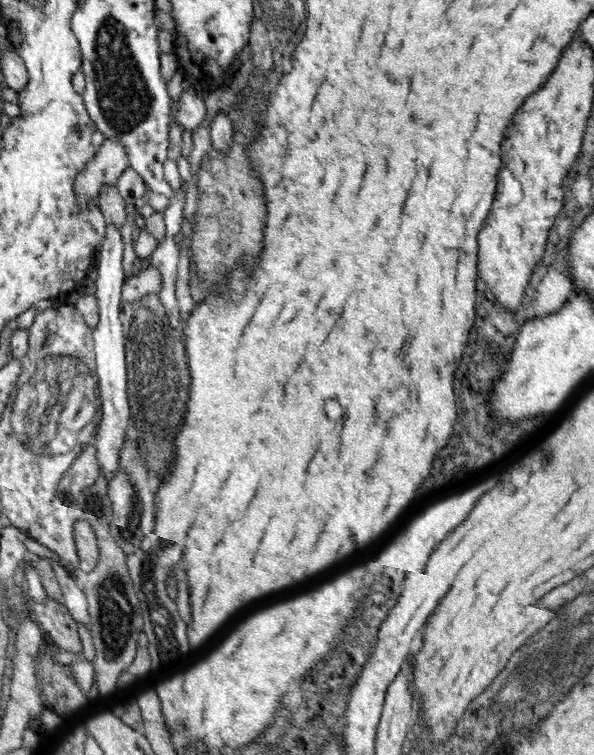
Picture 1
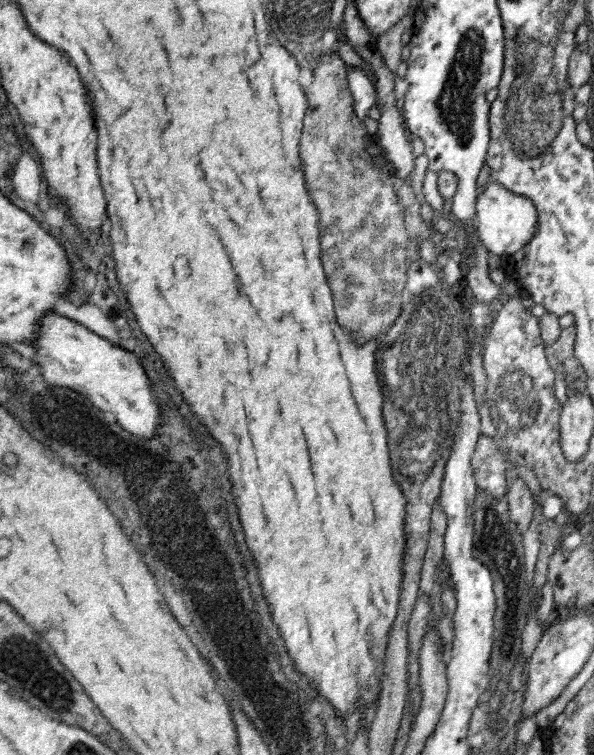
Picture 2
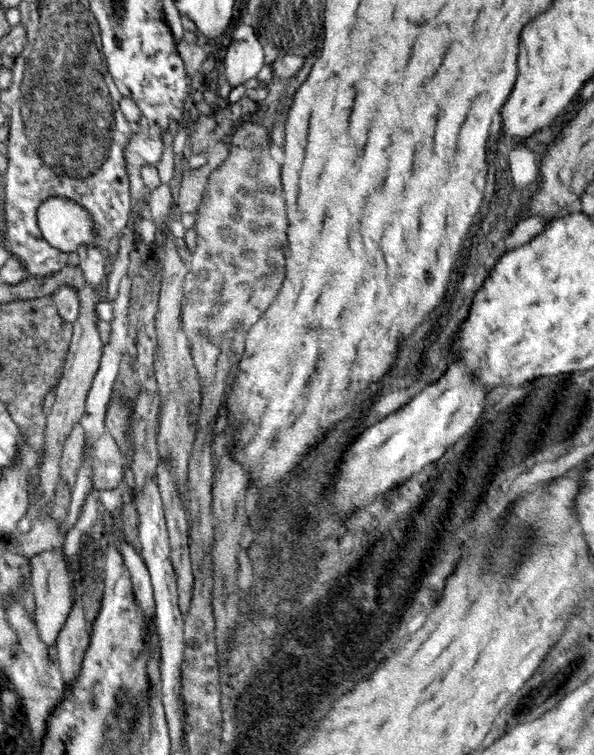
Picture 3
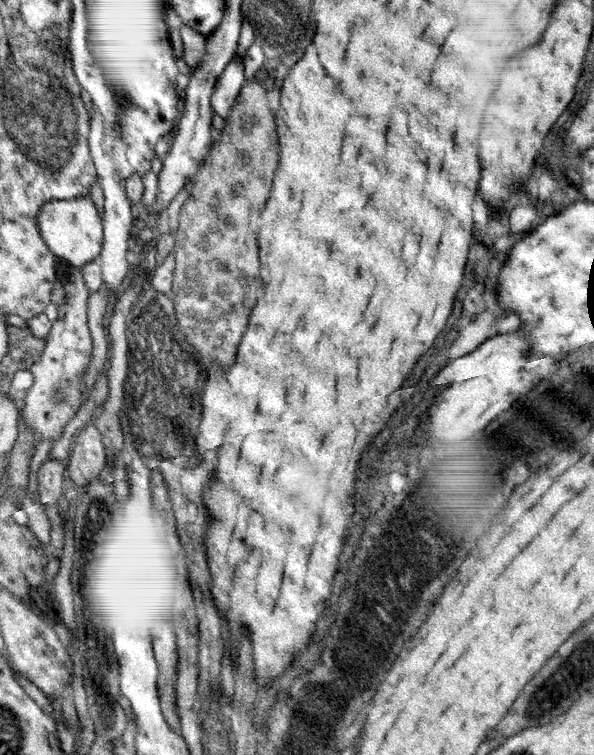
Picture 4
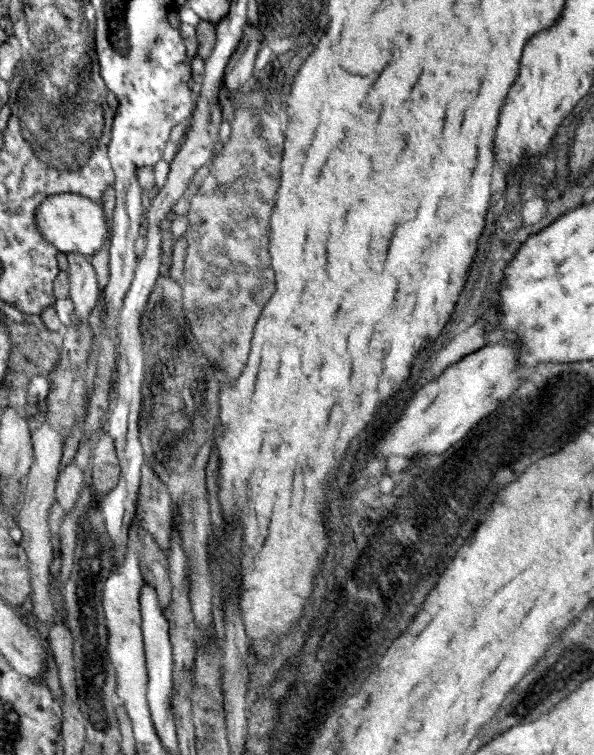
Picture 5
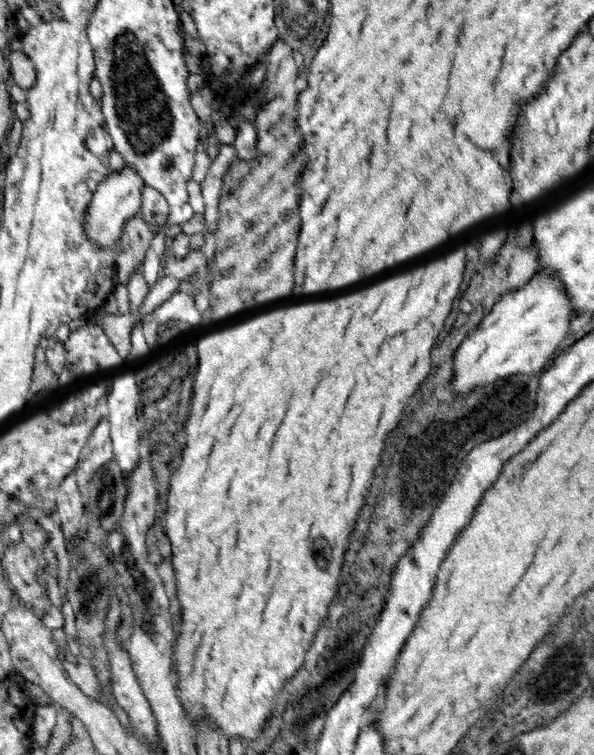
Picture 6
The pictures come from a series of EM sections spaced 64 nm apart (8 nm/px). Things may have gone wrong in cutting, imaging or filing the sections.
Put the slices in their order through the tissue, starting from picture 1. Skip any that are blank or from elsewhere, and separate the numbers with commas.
1, 6, 2, 4, 5, 3

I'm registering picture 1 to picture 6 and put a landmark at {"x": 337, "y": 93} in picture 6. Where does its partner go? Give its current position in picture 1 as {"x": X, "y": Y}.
{"x": 314, "y": 97}

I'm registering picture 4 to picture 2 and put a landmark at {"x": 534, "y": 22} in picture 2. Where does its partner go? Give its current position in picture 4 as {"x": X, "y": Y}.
{"x": 35, "y": 20}

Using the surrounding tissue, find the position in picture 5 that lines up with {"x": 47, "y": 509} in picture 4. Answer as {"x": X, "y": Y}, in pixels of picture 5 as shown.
{"x": 45, "y": 531}

